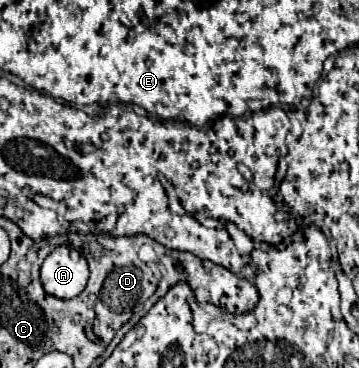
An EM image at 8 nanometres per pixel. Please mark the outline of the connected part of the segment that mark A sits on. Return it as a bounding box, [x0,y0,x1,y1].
[40,246,88,298]

